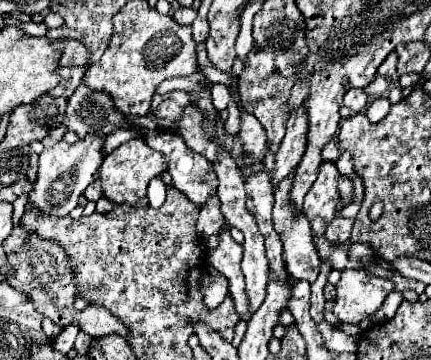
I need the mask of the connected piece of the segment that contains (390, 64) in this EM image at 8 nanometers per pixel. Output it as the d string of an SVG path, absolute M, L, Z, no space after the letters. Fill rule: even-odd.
M392 51L392 53L386 57L386 61L380 65L380 69L378 69L378 75L390 77L392 73L396 73L396 63L398 63L398 55Z

